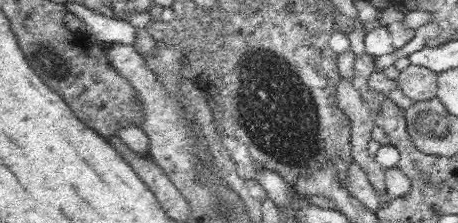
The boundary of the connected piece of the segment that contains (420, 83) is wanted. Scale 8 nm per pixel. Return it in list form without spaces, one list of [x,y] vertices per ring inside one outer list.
[[[410,64],[399,73],[396,83],[414,102],[428,101],[437,96],[438,72],[426,66]]]

